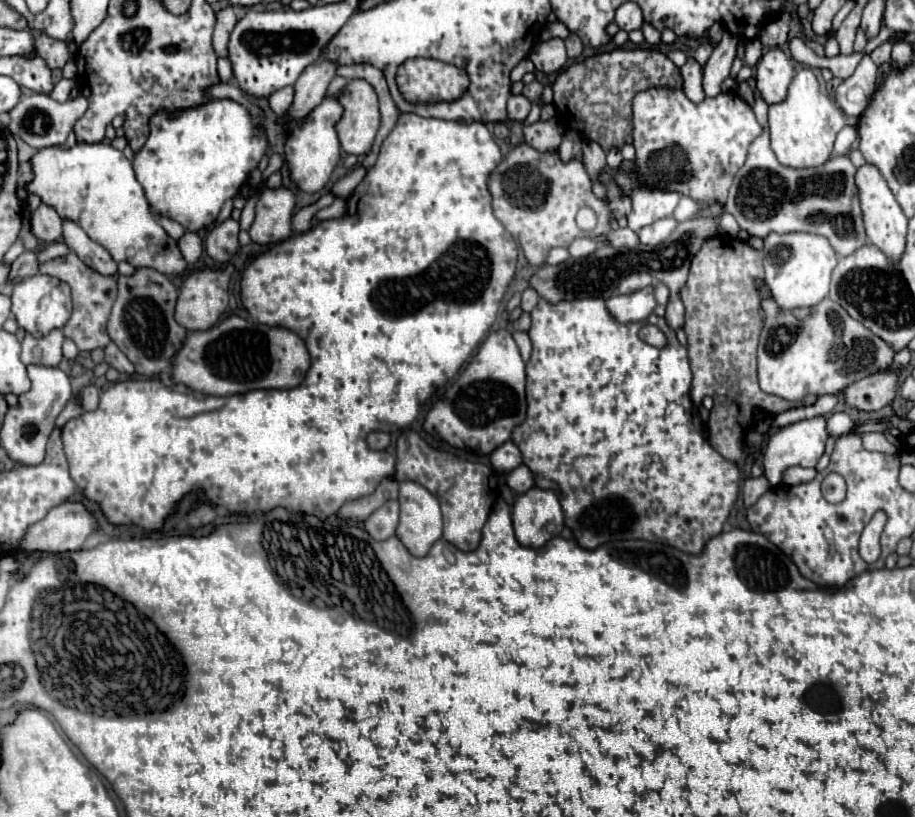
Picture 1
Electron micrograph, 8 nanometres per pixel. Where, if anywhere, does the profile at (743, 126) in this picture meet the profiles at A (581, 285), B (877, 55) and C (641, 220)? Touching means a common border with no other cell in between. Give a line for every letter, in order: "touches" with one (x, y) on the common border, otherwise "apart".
A: touches (713, 203)
B: apart
C: touches (657, 188)

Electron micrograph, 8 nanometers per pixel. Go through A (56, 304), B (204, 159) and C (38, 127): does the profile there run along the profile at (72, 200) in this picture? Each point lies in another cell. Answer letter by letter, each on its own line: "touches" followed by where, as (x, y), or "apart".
A: apart
B: touches (142, 187)
C: touches (47, 146)

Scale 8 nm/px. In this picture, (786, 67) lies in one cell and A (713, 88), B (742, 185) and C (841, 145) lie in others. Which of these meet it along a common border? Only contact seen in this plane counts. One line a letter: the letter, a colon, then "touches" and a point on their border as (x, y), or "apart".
A: apart
B: touches (764, 100)
C: apart

